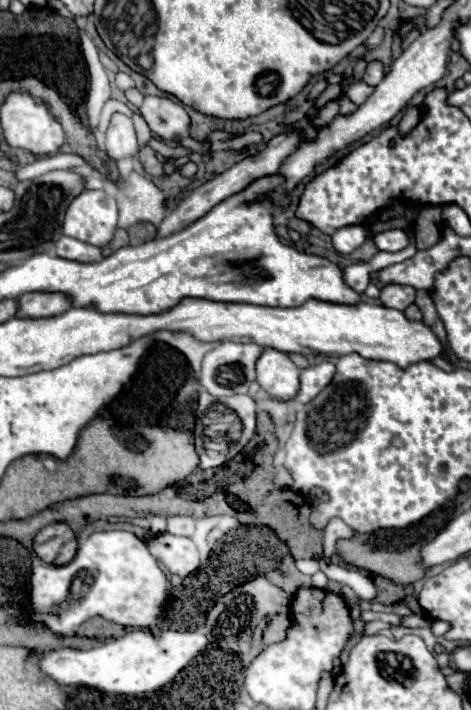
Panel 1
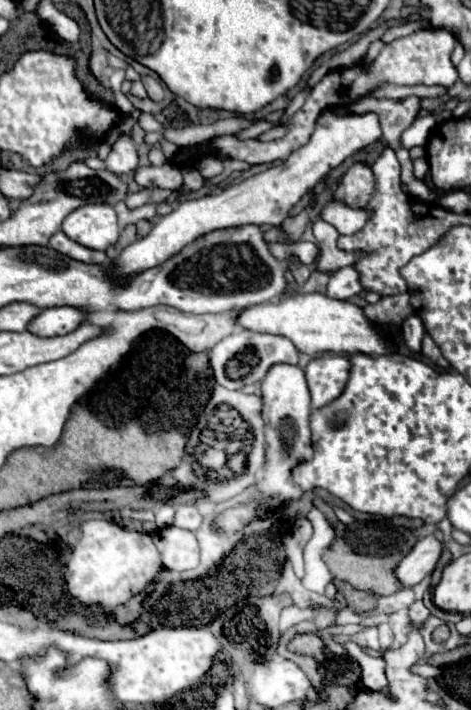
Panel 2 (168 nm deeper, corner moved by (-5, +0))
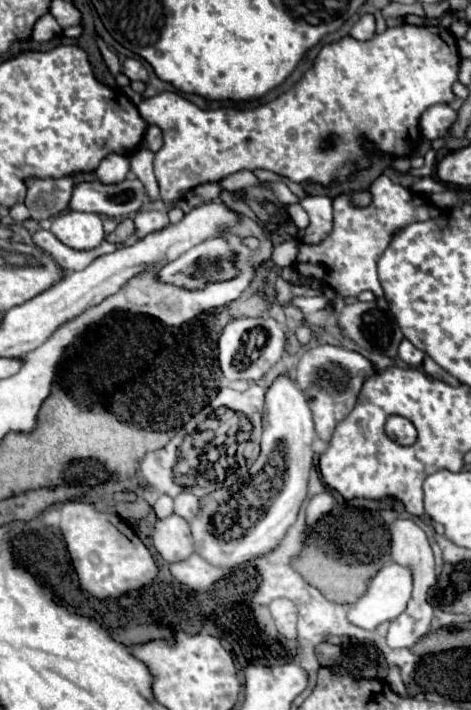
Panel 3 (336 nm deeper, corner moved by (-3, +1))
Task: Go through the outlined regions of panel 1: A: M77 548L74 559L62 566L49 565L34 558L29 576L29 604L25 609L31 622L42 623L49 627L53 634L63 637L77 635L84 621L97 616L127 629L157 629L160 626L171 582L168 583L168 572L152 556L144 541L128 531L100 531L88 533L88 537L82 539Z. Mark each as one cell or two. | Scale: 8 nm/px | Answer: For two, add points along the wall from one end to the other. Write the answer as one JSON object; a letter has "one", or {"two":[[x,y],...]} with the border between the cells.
{"A":"one"}

